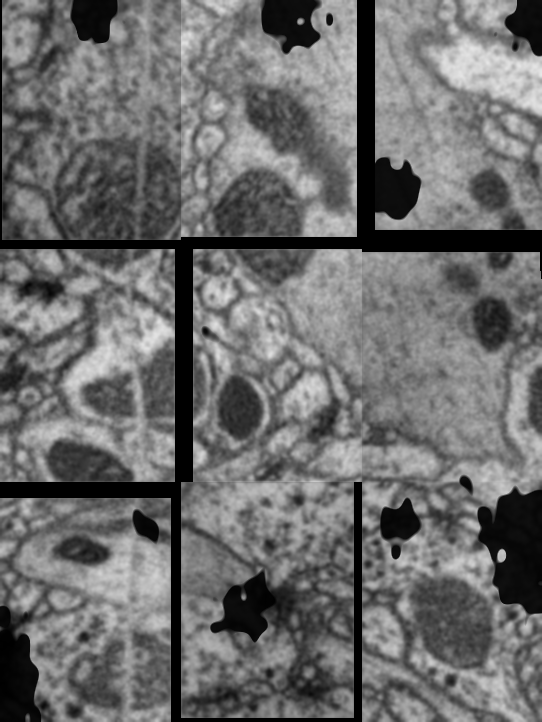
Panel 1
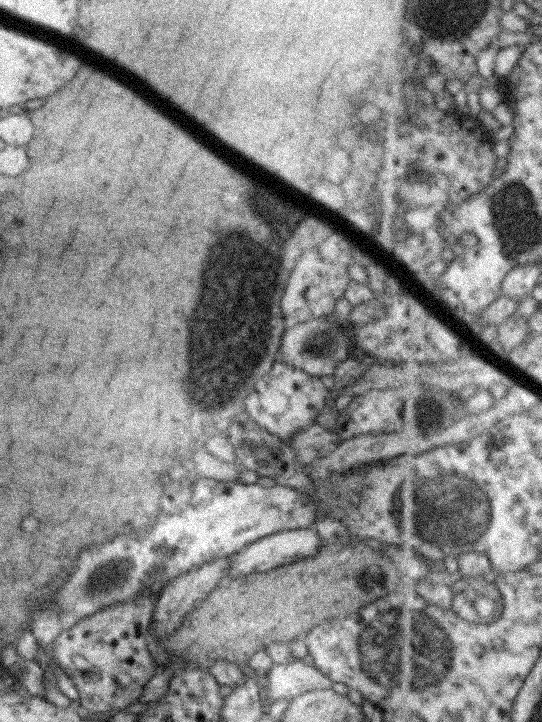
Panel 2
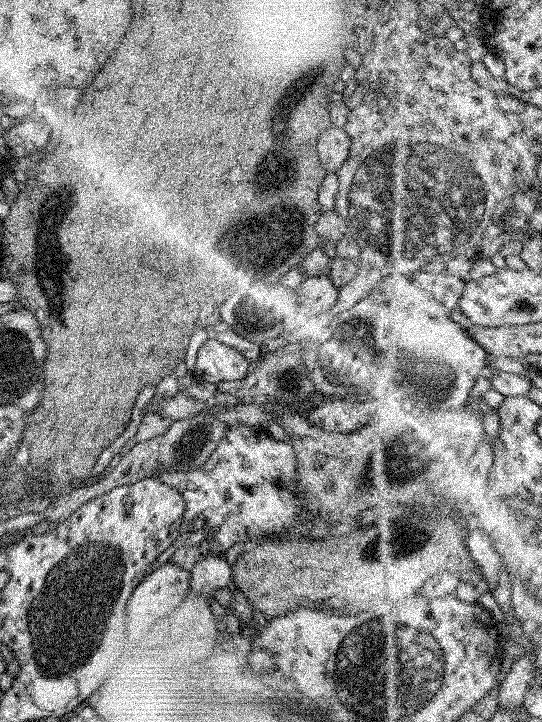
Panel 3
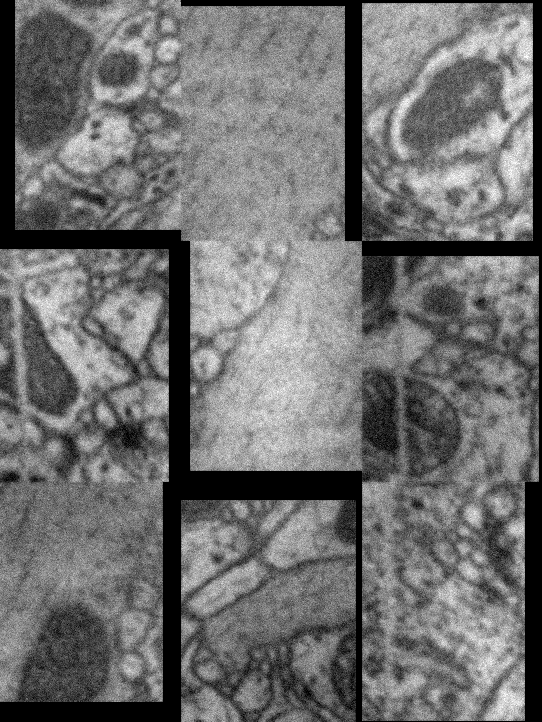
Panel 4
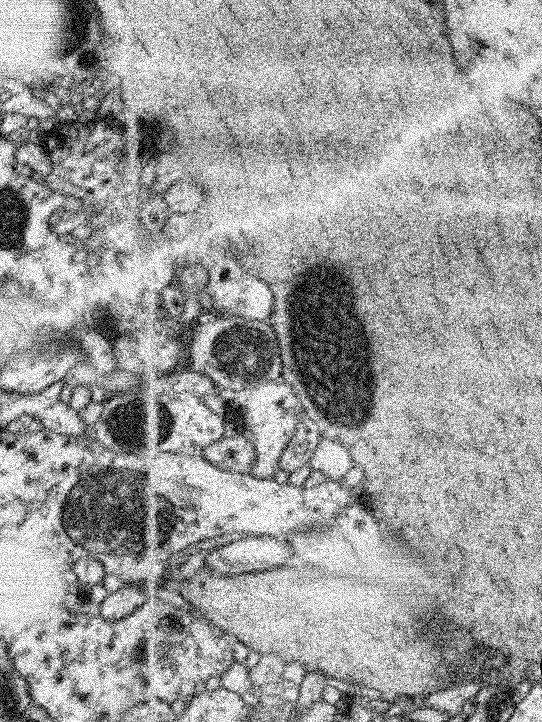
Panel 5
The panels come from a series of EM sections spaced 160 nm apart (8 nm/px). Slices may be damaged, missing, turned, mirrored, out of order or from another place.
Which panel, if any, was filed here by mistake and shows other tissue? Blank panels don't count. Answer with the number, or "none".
none

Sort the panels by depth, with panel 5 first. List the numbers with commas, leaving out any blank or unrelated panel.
5, 2, 4, 3, 1

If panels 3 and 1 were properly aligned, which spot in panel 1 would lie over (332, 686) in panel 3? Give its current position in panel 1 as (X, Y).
(199, 664)

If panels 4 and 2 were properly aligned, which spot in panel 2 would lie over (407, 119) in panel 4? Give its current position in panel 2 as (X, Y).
(51, 592)

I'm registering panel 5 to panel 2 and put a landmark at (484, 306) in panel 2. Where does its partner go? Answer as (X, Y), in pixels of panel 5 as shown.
(36, 295)

